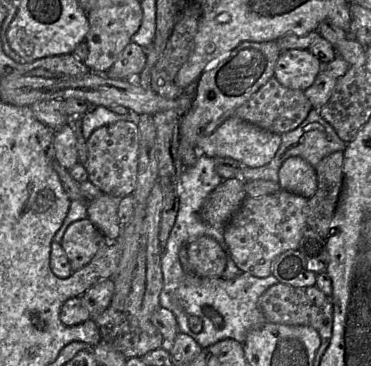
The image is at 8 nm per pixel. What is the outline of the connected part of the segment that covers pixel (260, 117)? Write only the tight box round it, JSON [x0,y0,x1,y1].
[232,76,312,135]

